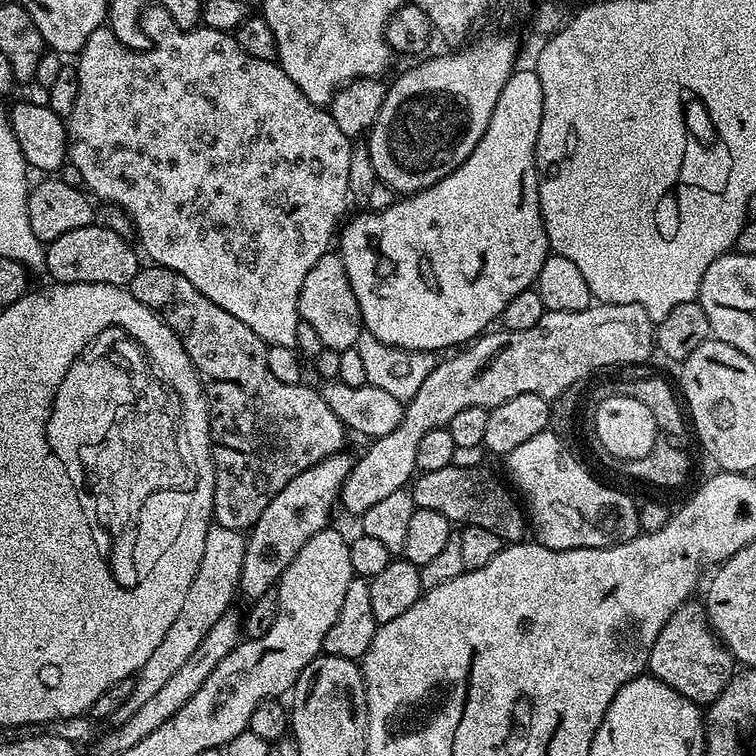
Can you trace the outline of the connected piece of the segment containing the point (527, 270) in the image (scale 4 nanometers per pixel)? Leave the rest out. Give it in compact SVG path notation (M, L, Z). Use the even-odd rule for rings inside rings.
M521 67L510 74L506 86L502 86L502 94L498 94L498 103L494 105L494 114L490 114L490 122L478 138L478 146L470 150L470 158L458 166L446 178L442 178L434 186L430 186L421 192L414 192L397 199L389 208L380 212L364 210L361 216L349 219L343 225L338 236L338 251L342 262L346 266L346 278L350 278L350 286L358 298L360 313L364 319L364 331L374 334L378 342L386 342L386 346L405 348L415 352L431 352L440 354L443 348L456 350L476 339L477 336L487 333L488 323L499 321L502 310L506 310L506 302L510 298L522 294L526 289L533 287L550 255L546 230L540 213L540 173L536 163L536 143L538 142L538 130L542 126L542 82L538 74L531 67Z

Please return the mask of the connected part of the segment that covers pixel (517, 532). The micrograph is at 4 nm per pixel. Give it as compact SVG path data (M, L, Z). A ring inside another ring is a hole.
M450 463L442 470L420 472L410 484L412 500L415 502L417 508L438 510L445 518L451 520L453 525L463 526L469 524L470 526L483 526L483 528L490 530L493 534L498 534L498 538L502 541L523 541L525 539L524 528L526 532L526 512L522 507L521 501L513 495L507 483L504 485L494 473L487 472L485 468L484 466L477 468L459 468L458 465Z

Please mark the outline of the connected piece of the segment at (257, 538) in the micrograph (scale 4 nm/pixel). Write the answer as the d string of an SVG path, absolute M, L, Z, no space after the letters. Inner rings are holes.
M344 450L335 452L322 462L302 470L302 474L292 478L259 515L244 546L239 591L243 595L245 593L247 599L253 600L271 591L286 566L293 561L294 554L302 550L314 534L329 527L332 507L337 507L340 491L354 463L353 457L348 457L346 453Z

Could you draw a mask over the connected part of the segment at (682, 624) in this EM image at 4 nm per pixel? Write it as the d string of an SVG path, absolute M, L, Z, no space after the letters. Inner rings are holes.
M703 603L683 604L664 623L658 638L654 638L647 671L666 682L666 686L678 690L678 694L701 706L711 704L722 694L722 690L732 681L734 661L719 636L712 631Z

